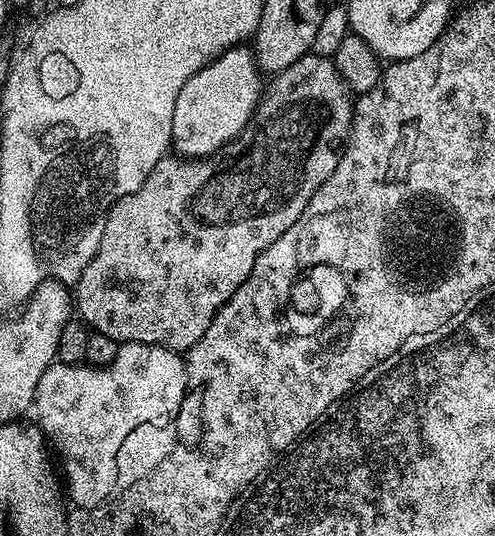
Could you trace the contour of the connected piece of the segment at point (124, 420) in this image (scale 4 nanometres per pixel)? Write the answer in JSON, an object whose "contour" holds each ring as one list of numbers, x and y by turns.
{"contour":[[125,342,117,345,114,360,103,368,87,364,67,366,65,362,53,361,46,368,42,380,38,380,34,414,36,410,35,421,51,449,60,453,58,466,62,471,67,497,71,501,73,498,80,508,95,508,109,501,108,486,112,486,112,478,116,478,112,458,116,456,116,446,124,442,124,434,128,434,128,430,132,430,136,422,144,422,144,418,156,418,156,414,182,414,188,393,188,368,185,359,177,351,167,350,165,346]]}

